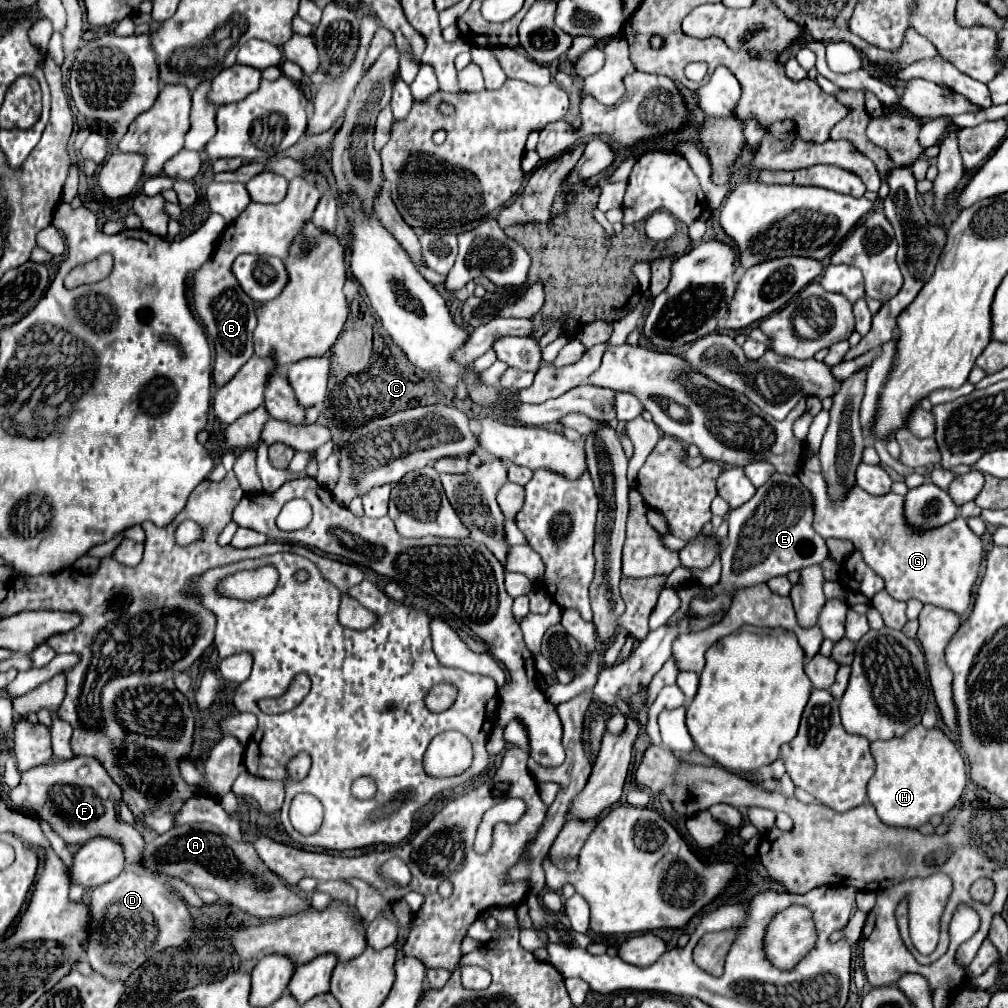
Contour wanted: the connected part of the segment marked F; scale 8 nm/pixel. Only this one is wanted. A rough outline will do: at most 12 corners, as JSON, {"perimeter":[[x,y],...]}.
{"perimeter":[[92,757],[22,773],[12,807],[66,845],[120,841],[140,867],[142,837],[118,819],[120,787]]}

